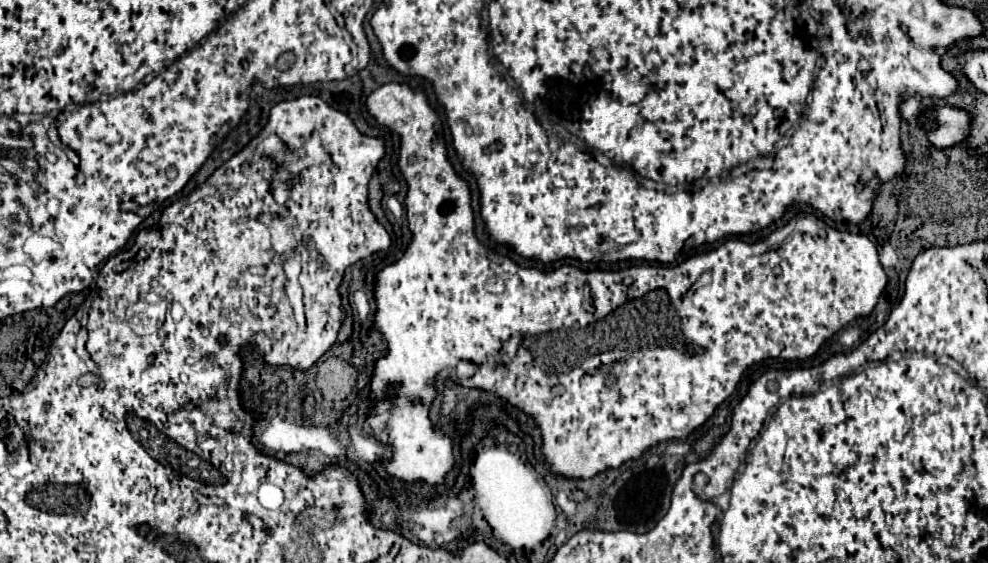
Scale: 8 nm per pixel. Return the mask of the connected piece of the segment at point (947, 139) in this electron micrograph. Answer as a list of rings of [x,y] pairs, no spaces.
[[[947,104],[923,108],[917,116],[917,126],[927,130],[927,140],[933,148],[945,150],[967,142],[971,130],[971,116],[967,110]]]

